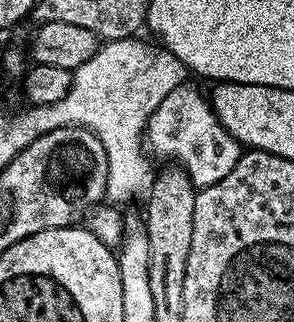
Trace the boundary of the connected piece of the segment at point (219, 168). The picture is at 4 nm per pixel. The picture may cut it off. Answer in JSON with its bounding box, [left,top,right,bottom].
[144,82,241,189]

